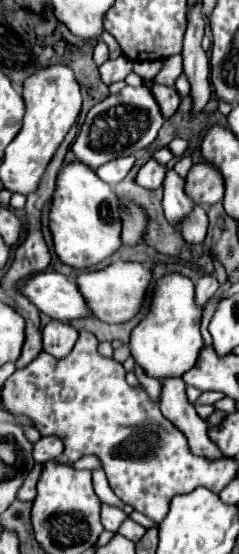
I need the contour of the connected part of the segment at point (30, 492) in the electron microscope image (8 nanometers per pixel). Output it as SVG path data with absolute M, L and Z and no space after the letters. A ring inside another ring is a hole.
M36 464L36 466L28 472L28 476L26 476L26 480L24 480L24 484L22 484L20 492L18 492L18 498L20 498L20 500L30 500L30 502L32 502L32 500L36 498L36 484L38 484L40 472L42 472L42 464Z

